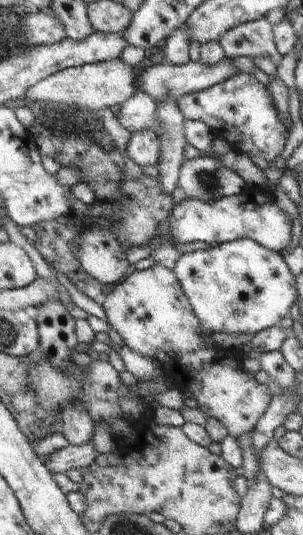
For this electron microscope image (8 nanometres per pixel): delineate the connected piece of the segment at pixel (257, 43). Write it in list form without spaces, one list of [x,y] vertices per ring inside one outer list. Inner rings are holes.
[[[262,18],[250,23],[240,24],[226,32],[220,38],[219,44],[228,59],[236,56],[270,58],[278,68],[283,56],[280,55],[274,44],[272,24]]]

